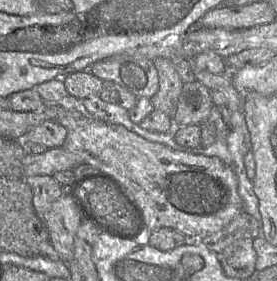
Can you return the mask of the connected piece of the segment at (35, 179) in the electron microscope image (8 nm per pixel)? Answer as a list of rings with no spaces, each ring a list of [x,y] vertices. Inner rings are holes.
[[[50,175],[28,176],[25,177],[25,181],[32,189],[36,214],[45,224],[45,214],[65,192],[65,188]]]

